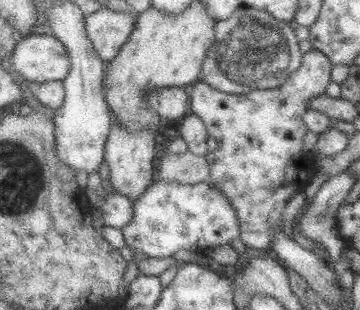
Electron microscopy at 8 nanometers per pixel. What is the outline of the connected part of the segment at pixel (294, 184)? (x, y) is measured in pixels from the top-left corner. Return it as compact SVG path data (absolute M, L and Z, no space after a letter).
M312 48L303 55L300 67L280 87L274 89L257 89L238 95L220 91L201 80L189 88L190 111L202 119L210 137L214 137L219 143L218 149L208 151L205 155L210 166L208 182L216 186L230 205L233 205L240 226L239 238L248 247L259 250L268 250L271 247L275 229L279 229L283 222L286 204L315 175L315 155L302 149L305 135L309 131L303 115L309 110L309 99L326 94L325 88L331 82L330 71L330 58Z

